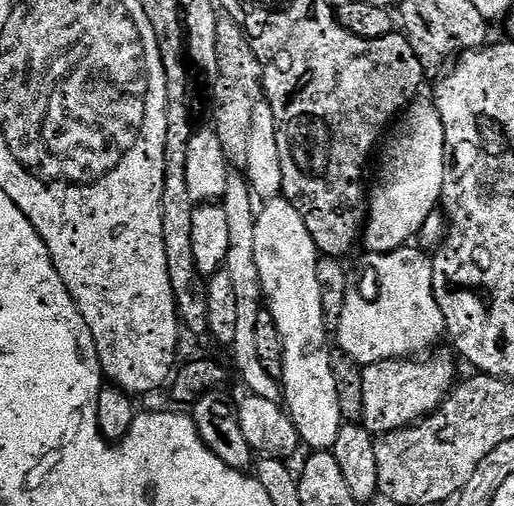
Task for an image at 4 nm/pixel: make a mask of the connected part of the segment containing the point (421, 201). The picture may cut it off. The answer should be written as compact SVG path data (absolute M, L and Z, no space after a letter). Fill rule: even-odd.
M422 98L413 99L393 124L392 134L385 140L386 148L385 143L381 148L382 164L374 187L372 183L368 191L364 243L366 239L367 252L375 255L387 255L407 246L413 240L410 238L421 232L424 221L439 210L442 201L446 168L444 125L433 98Z

